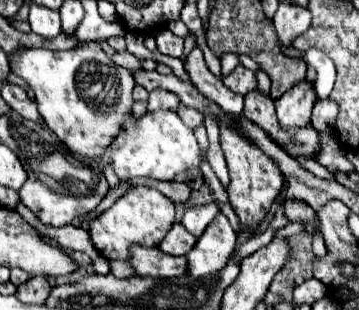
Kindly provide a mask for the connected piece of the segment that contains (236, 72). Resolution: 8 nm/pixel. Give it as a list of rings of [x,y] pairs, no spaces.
[[[236,66],[226,78],[222,78],[222,82],[236,94],[248,94],[250,90],[256,88],[256,78],[254,72],[244,68],[244,66]]]

